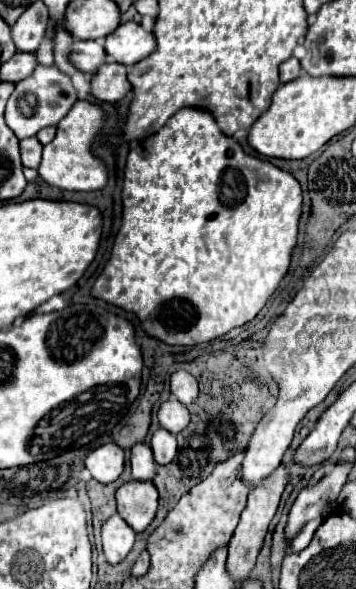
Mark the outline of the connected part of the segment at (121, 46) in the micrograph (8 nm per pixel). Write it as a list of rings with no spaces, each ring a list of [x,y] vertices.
[[[128,21],[104,39],[104,49],[108,59],[130,67],[156,49],[156,37],[152,31],[142,29],[140,23]]]

